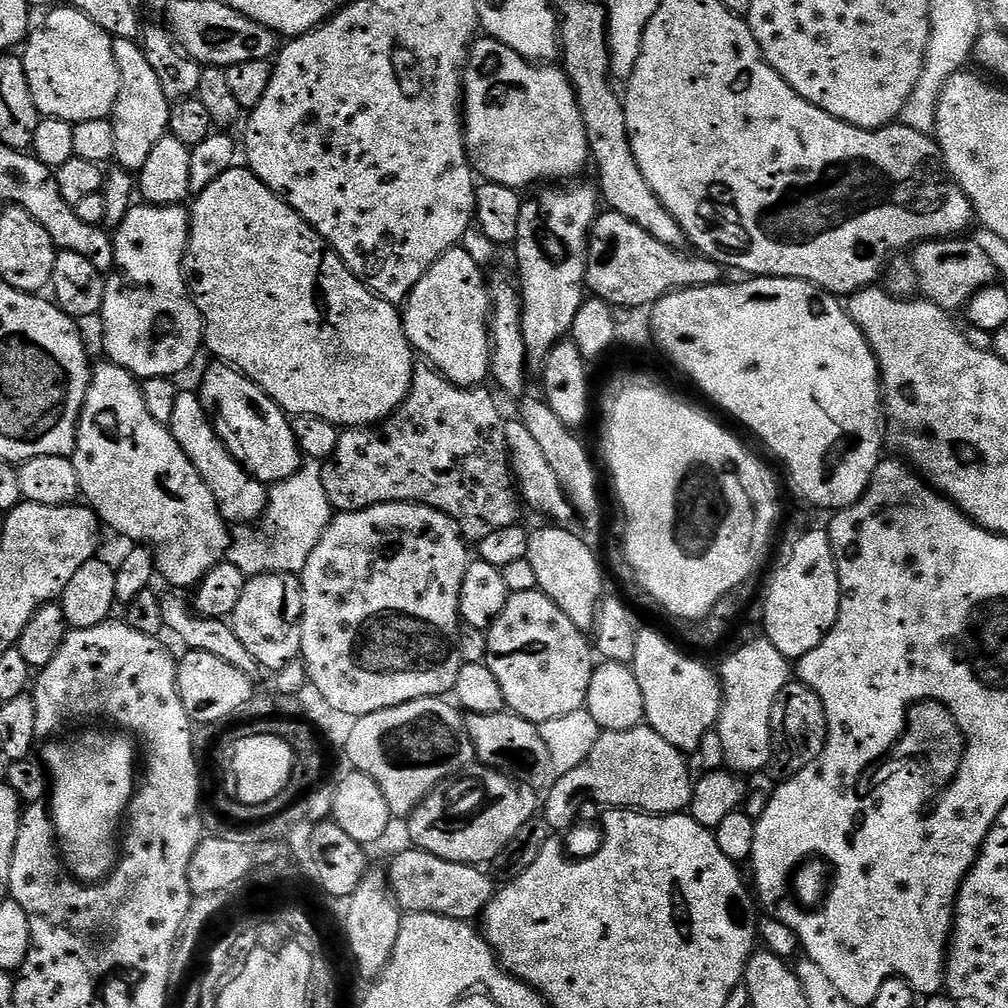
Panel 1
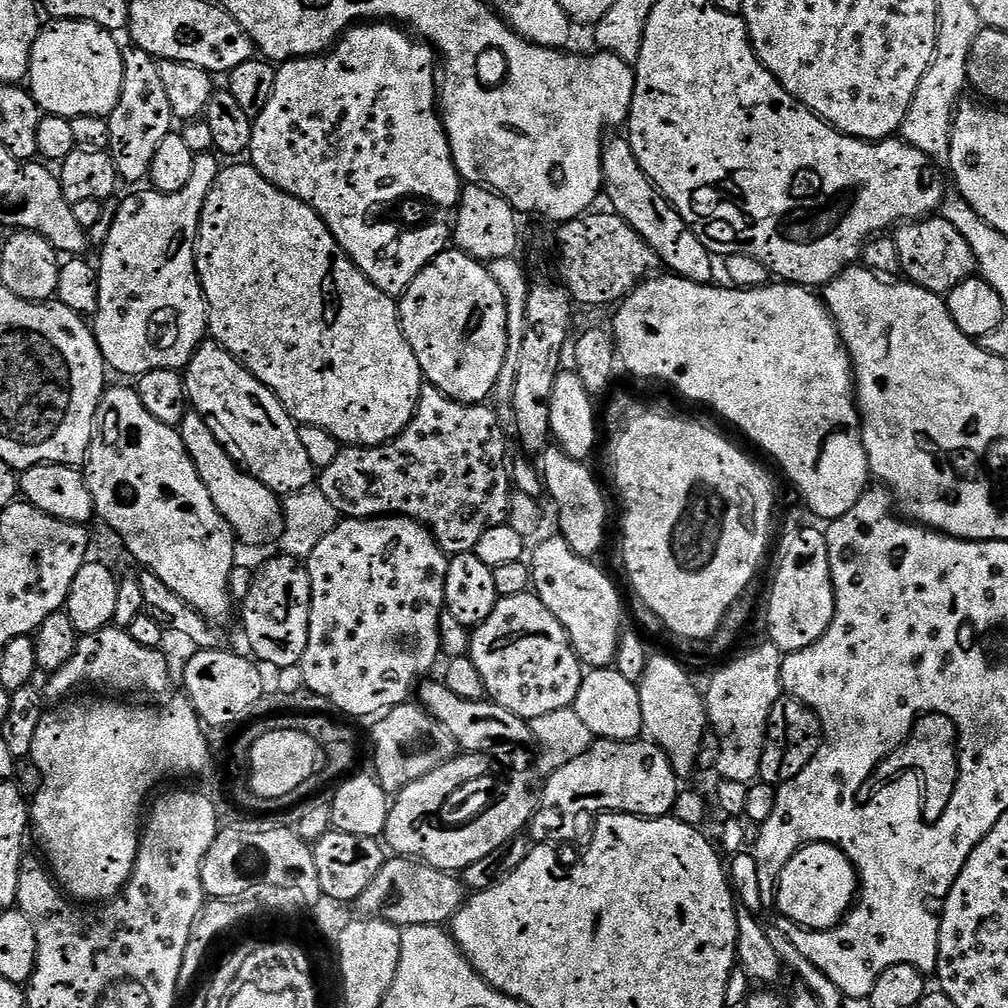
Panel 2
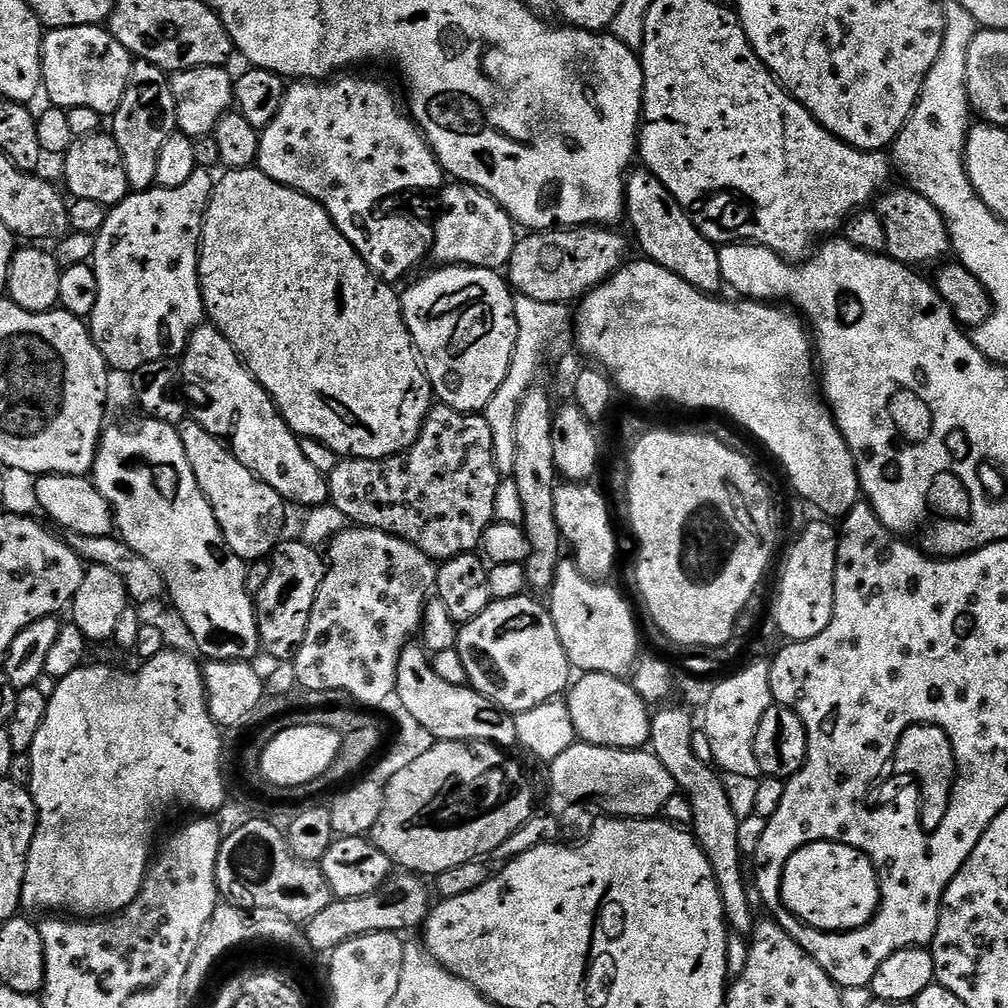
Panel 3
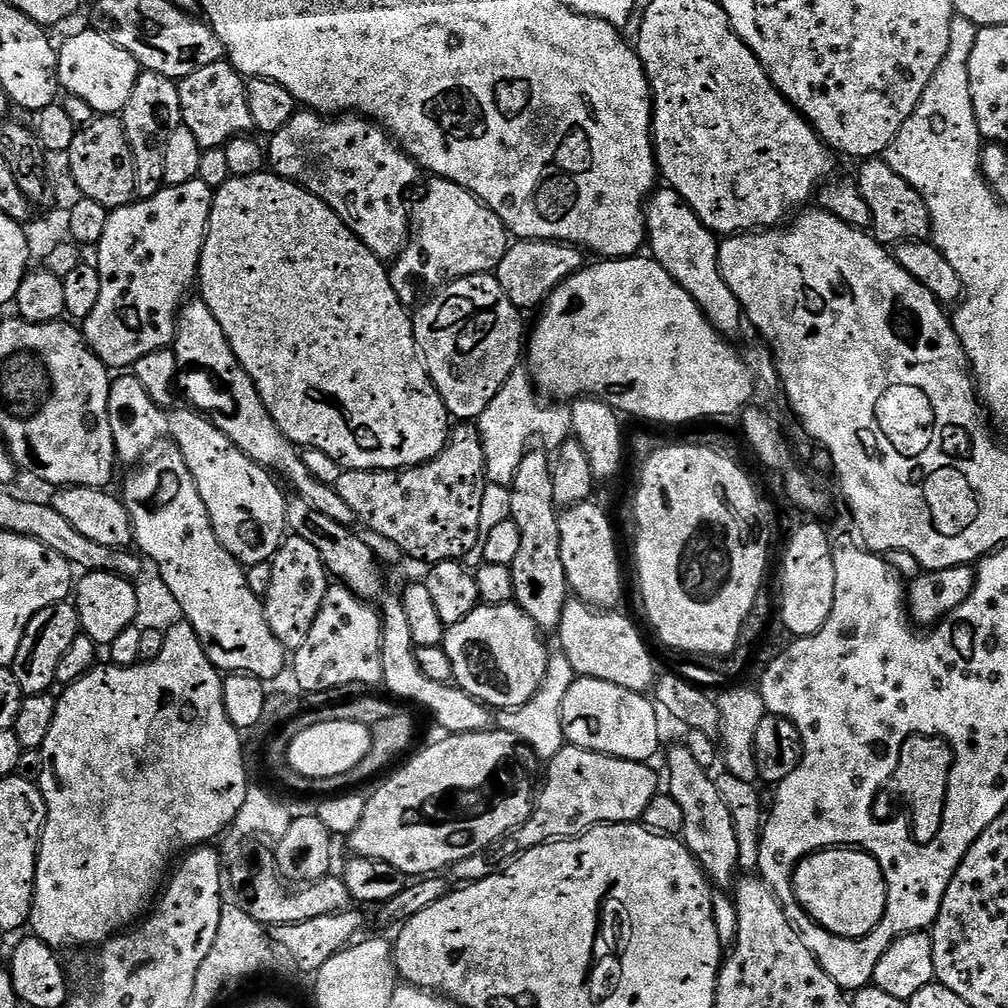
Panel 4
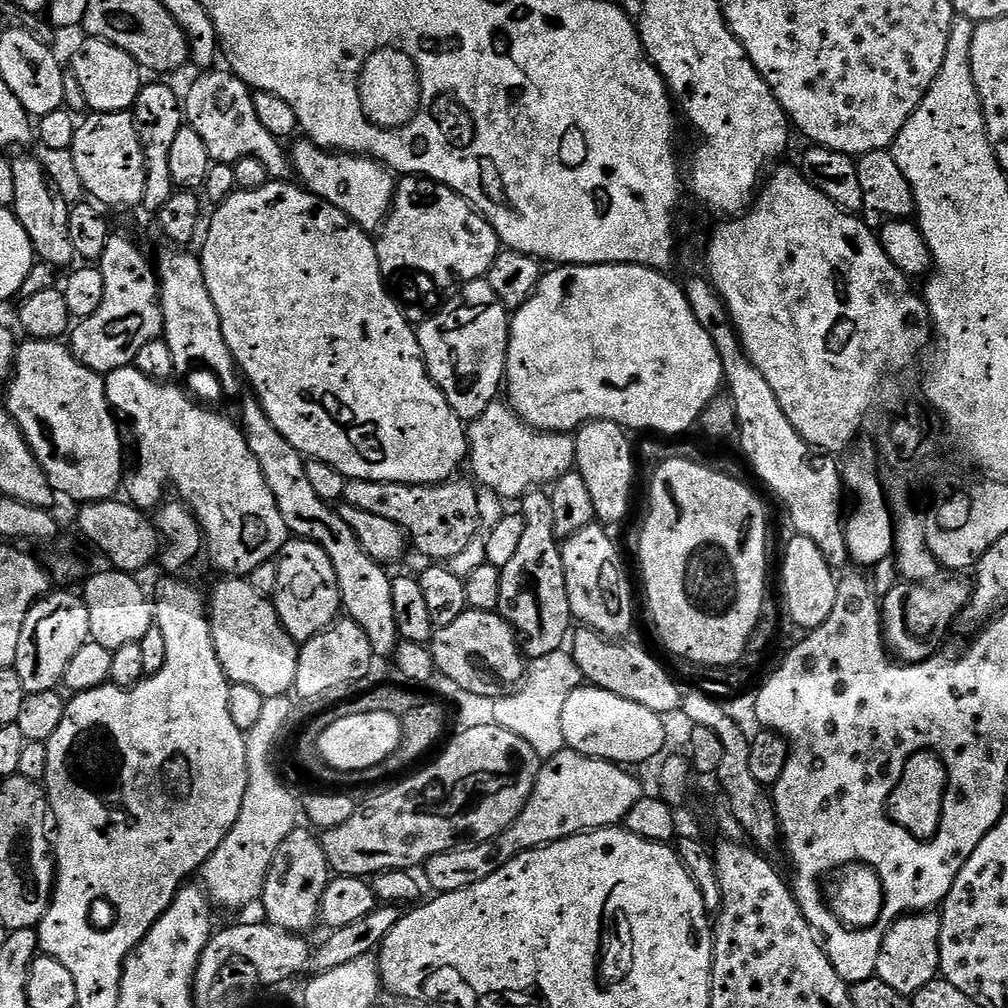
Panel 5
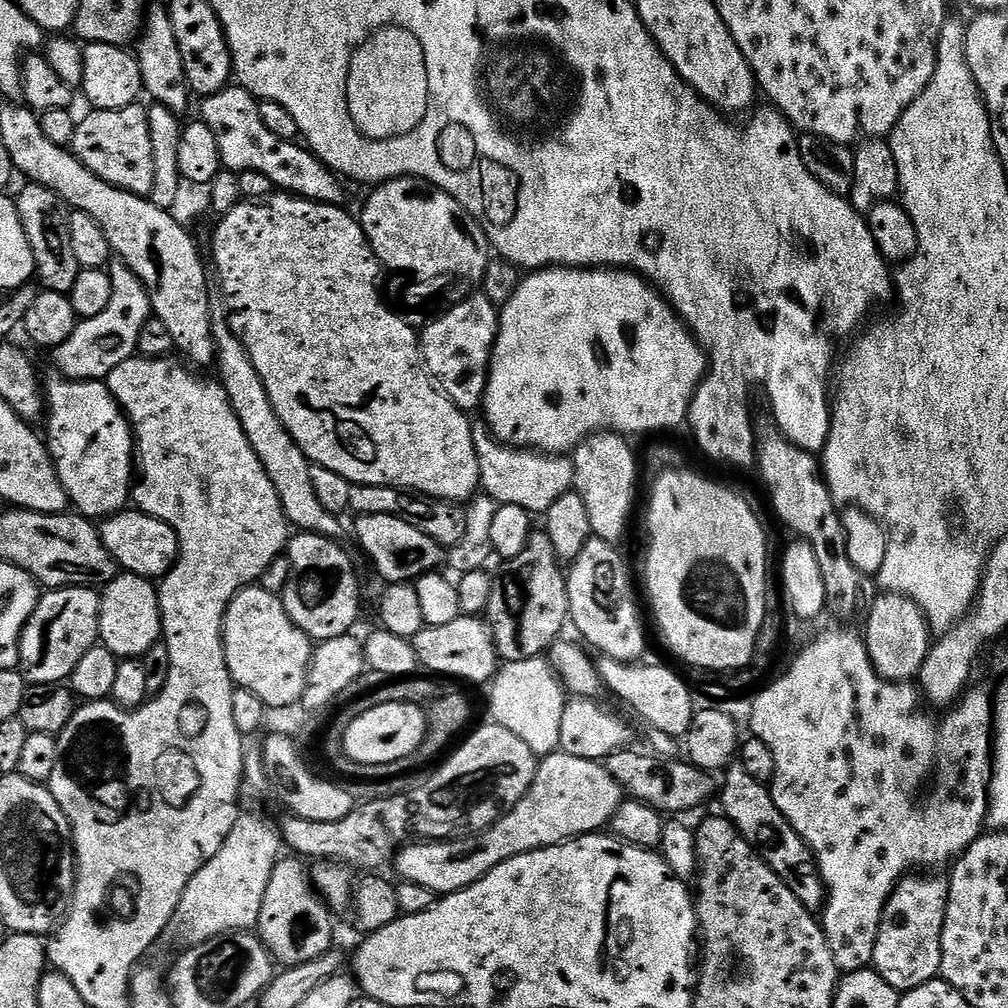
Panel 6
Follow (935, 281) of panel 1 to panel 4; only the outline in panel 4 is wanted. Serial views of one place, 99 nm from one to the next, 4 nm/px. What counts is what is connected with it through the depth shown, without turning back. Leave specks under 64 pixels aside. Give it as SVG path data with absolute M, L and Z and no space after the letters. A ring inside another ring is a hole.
M868 158L854 175L854 182L870 206L872 219L871 235L876 237L879 244L895 246L904 244L907 240L928 240L932 235L930 210L926 210L926 202L922 202L922 194L902 178L902 174L894 174L888 161L883 158Z

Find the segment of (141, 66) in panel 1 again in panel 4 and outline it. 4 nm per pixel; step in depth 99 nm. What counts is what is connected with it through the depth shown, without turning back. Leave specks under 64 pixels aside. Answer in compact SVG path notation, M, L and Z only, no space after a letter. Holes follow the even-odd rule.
M141 71L138 82L134 82L134 91L130 93L130 102L126 102L122 113L126 142L134 154L134 190L136 200L149 200L165 187L163 150L170 134L182 126L182 98L177 81L166 78L157 72Z

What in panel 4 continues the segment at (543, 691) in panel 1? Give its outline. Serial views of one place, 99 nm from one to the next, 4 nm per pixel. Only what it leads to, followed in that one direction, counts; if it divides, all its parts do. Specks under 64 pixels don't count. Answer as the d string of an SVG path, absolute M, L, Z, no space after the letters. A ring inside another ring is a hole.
M514 602L502 606L481 604L462 622L444 633L443 647L450 658L455 687L473 696L489 709L515 710L529 704L545 687L548 676L548 648L536 624Z

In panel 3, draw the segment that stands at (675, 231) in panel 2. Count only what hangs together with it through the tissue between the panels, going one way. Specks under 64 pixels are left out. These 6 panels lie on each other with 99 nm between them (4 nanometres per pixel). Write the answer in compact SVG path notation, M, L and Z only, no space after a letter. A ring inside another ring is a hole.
M639 170L640 172L633 171L631 175L627 177L625 186L624 186L624 207L626 209L626 220L629 220L632 223L632 232L631 235L634 237L636 235L636 240L640 243L640 248L647 259L652 260L658 266L662 266L666 270L670 270L670 274L678 274L678 278L682 278L686 282L690 282L690 286L694 286L700 292L707 292L709 294L719 293L719 288L722 288L724 284L724 275L722 274L722 266L720 265L720 248L717 245L713 244L712 241L706 239L703 234L700 233L698 229L694 226L694 222L691 218L688 217L686 209L681 206L676 199L670 194L670 190L666 190L666 186L660 184L660 179L653 172L647 170Z

